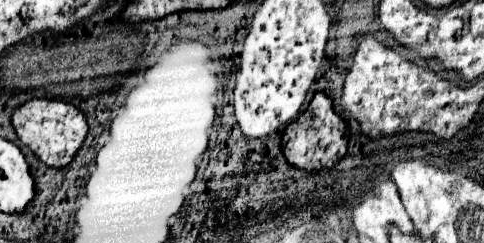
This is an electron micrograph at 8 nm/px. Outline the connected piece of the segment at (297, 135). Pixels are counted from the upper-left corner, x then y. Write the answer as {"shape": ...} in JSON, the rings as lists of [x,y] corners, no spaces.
{"shape":[[[317,91],[305,113],[295,123],[287,125],[287,129],[283,131],[281,145],[291,165],[301,167],[305,171],[319,171],[333,167],[347,153],[347,141],[349,141],[347,121],[335,111],[333,99],[325,91]]]}

